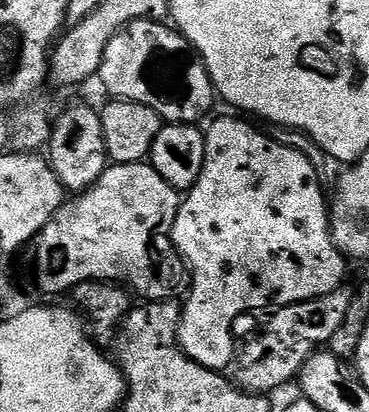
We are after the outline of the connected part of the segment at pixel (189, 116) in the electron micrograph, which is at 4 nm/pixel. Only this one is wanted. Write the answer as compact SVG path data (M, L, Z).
M135 20L132 24L127 24L110 42L110 46L106 46L98 80L104 83L109 97L133 100L136 104L150 106L150 110L157 112L161 121L169 124L200 122L212 108L212 96L214 100L212 80L208 77L208 71L199 52L175 27L158 20Z

